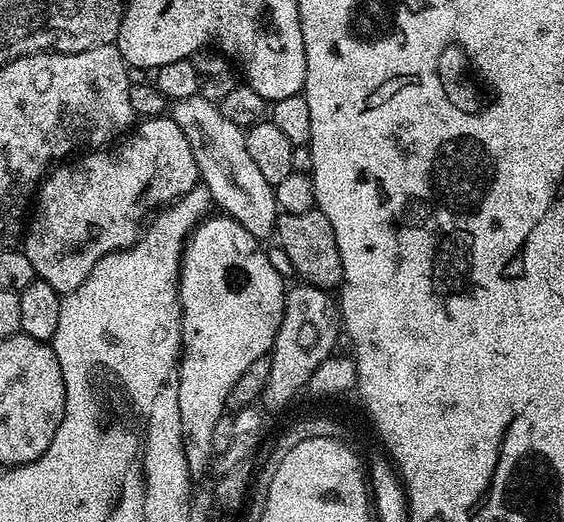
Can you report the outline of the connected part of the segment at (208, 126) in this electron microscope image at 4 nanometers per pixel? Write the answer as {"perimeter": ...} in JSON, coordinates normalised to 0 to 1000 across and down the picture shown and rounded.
{"perimeter":[[[355,180],[307,195],[300,224],[316,238],[346,299],[351,339],[379,383],[404,416],[465,460],[489,443],[493,398],[484,356],[470,345],[438,287],[433,247],[415,238],[390,215],[387,201]]]}

